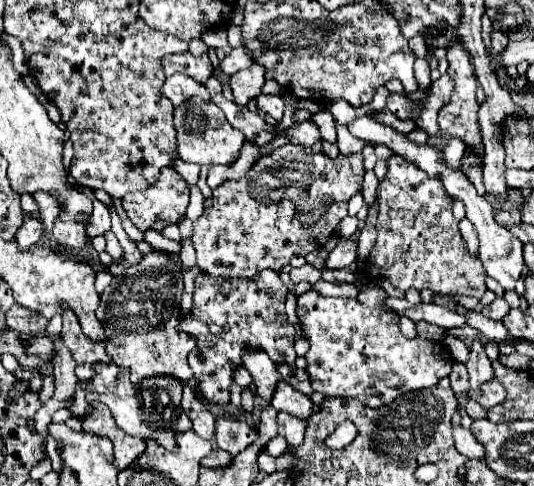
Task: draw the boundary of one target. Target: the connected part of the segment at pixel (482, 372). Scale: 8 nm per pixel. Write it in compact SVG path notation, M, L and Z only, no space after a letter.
M475 339L469 347L469 359L465 363L467 371L469 371L469 381L471 381L471 389L469 389L469 399L475 399L479 395L479 387L483 381L491 379L493 377L493 371L491 371L491 361L487 359L485 355L485 345Z

